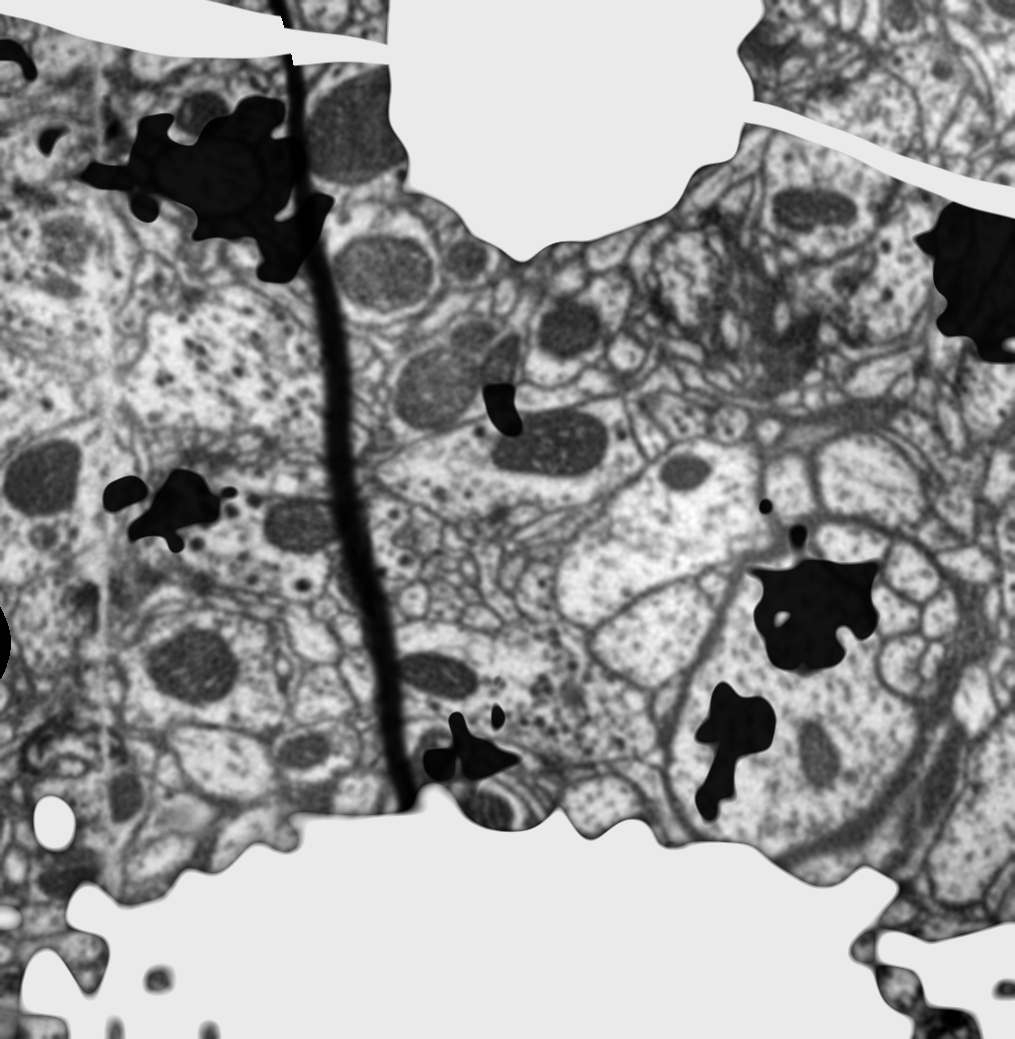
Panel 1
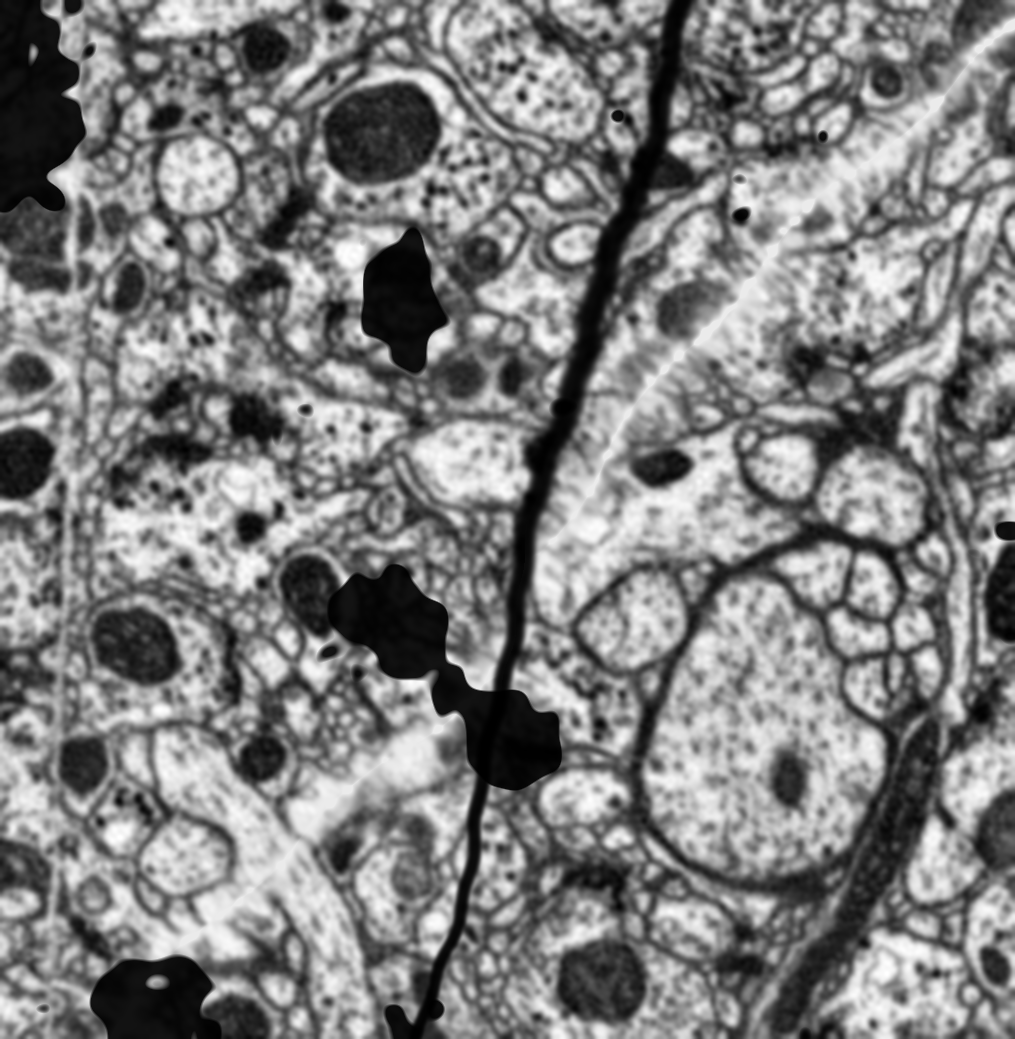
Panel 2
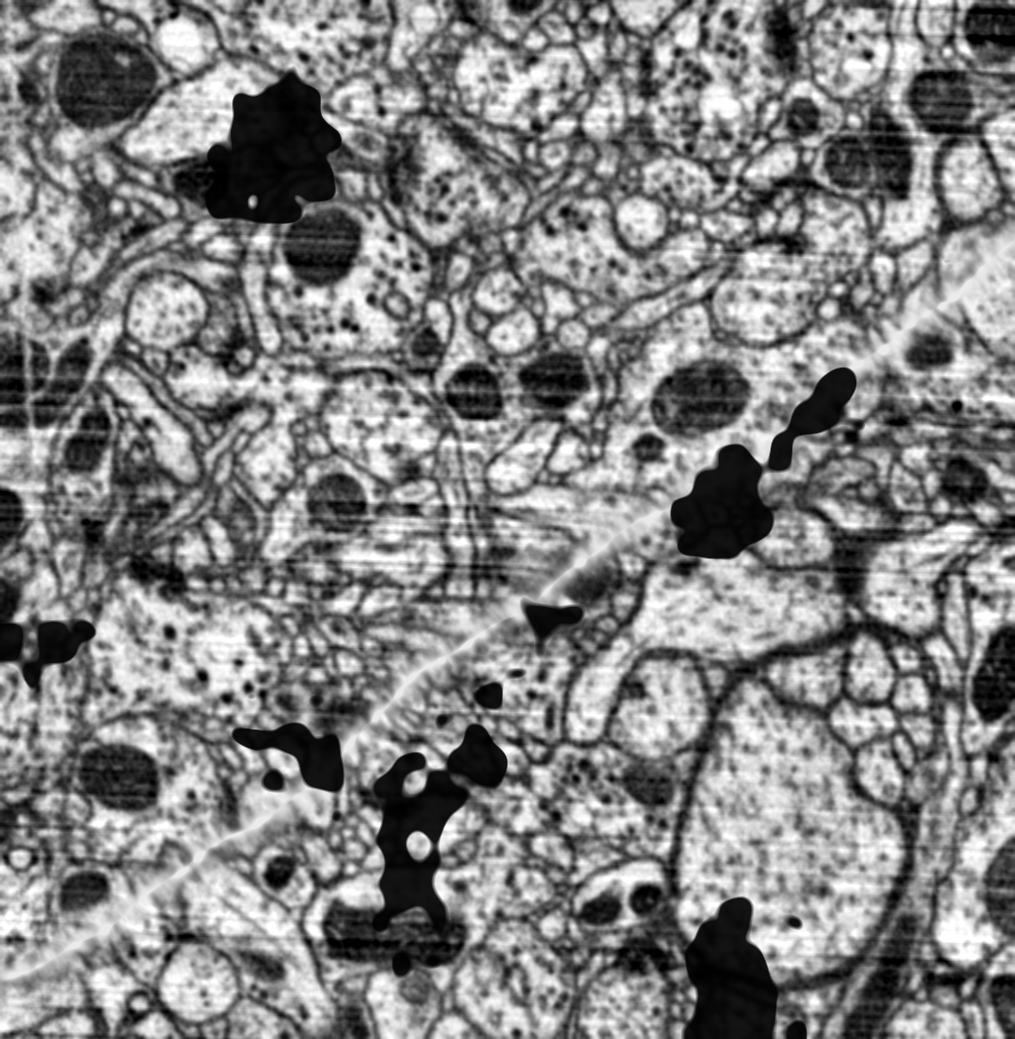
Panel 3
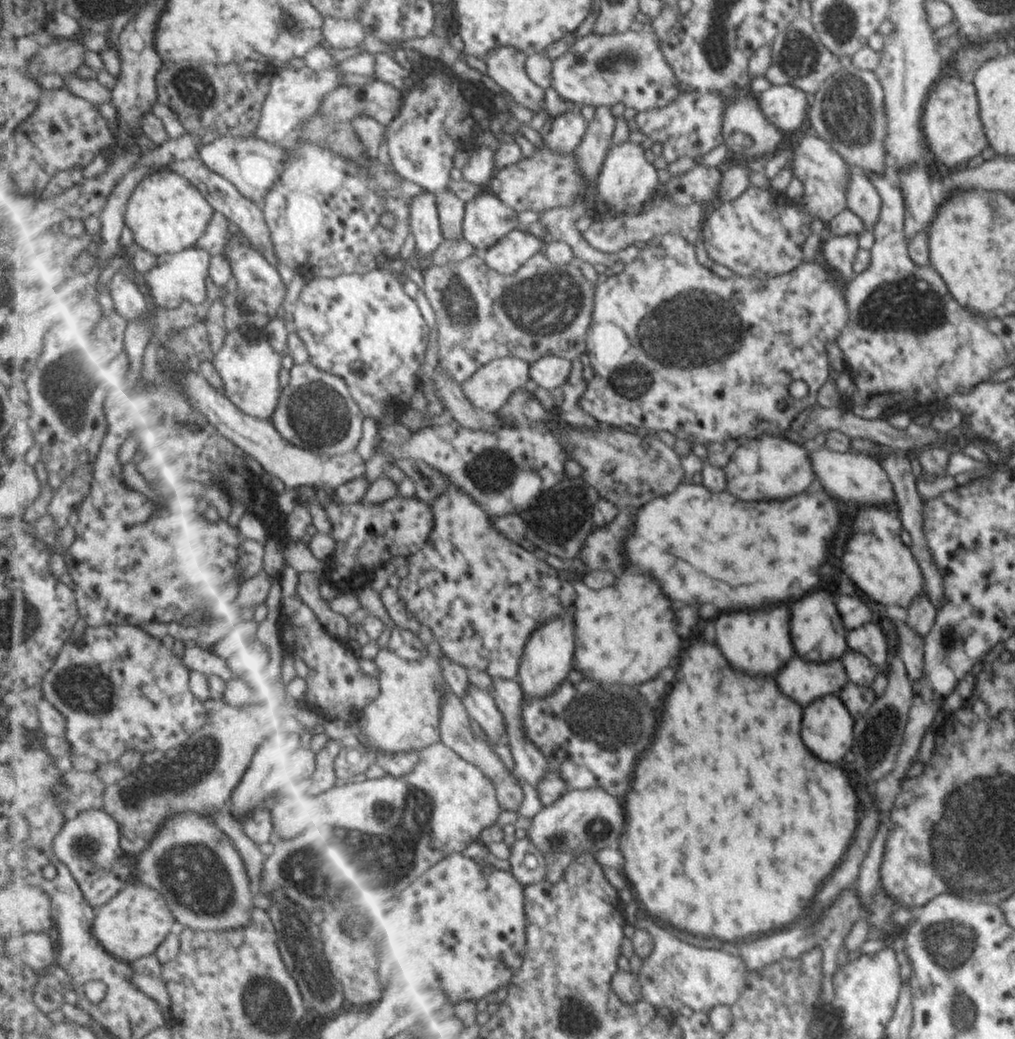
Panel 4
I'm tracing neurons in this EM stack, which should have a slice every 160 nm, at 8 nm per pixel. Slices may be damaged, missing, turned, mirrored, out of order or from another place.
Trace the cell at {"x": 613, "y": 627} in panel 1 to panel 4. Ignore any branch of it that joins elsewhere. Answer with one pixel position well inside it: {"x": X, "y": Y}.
{"x": 626, "y": 635}

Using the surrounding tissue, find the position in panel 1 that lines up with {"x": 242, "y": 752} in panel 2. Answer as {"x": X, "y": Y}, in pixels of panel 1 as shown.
{"x": 306, "y": 744}

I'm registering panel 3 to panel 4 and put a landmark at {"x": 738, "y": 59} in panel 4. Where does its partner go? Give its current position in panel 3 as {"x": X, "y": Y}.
{"x": 744, "y": 126}

